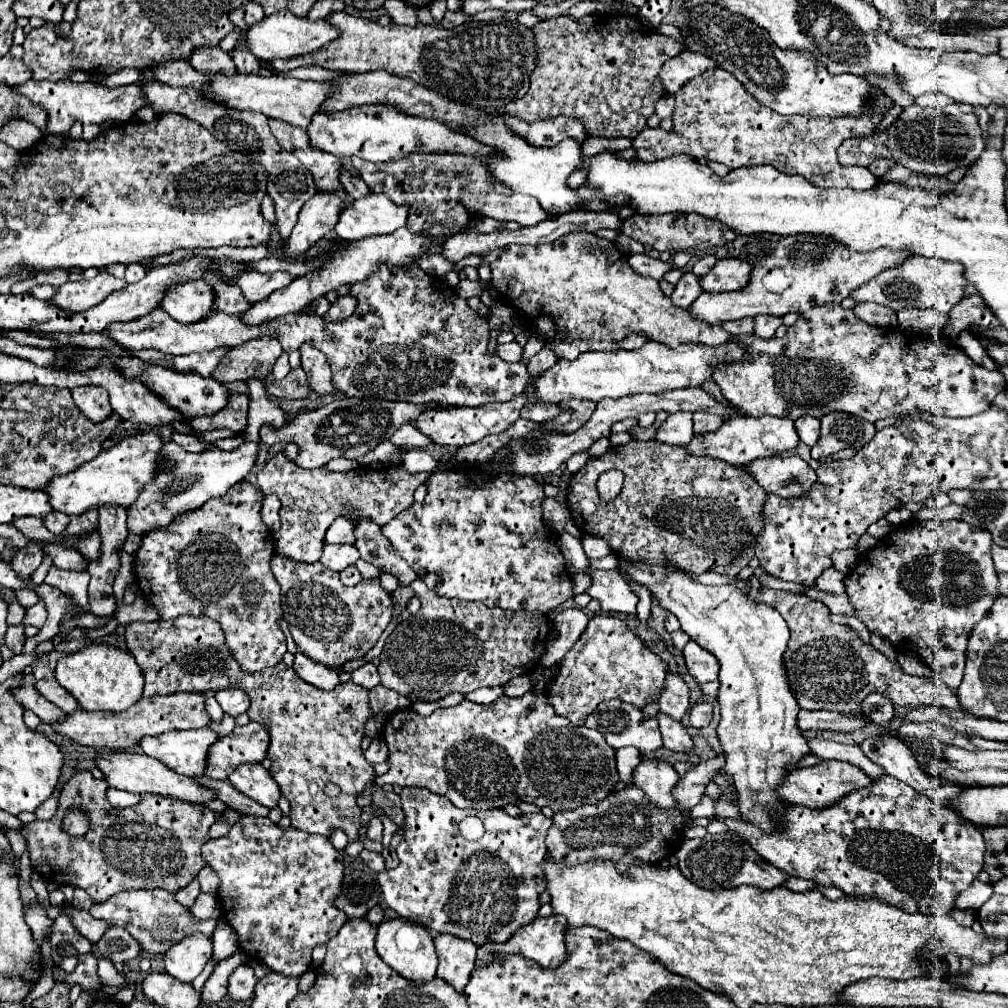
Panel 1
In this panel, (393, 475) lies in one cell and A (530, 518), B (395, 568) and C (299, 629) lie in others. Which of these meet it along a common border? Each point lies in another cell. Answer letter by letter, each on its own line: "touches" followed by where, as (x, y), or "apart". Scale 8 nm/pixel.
A: touches (396, 515)
B: touches (369, 520)
C: touches (294, 559)

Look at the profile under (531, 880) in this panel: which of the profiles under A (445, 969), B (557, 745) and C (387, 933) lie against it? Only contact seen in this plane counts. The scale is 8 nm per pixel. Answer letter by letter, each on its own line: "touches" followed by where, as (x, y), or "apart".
A: touches (460, 938)
B: touches (450, 800)
C: touches (415, 923)

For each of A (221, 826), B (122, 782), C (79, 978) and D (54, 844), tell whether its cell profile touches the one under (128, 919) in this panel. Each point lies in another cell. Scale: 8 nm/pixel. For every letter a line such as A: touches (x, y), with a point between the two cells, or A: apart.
A: apart
B: apart
C: apart
D: touches (134, 889)

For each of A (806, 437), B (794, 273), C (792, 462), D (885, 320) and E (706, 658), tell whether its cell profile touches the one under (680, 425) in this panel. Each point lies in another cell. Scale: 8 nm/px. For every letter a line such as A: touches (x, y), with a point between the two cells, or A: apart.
A: apart
B: apart
C: apart
D: apart
E: apart

